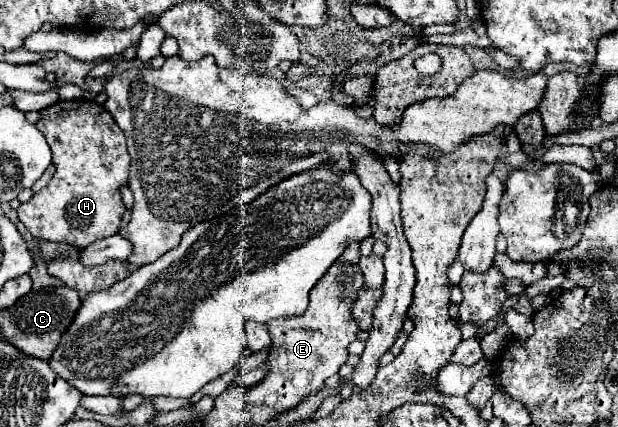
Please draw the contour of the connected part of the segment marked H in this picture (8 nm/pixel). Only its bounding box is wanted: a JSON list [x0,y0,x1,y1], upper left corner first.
[18,98,130,248]

